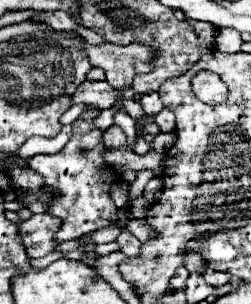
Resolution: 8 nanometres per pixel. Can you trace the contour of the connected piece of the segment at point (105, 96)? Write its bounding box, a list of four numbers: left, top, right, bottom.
[73,81,117,109]

